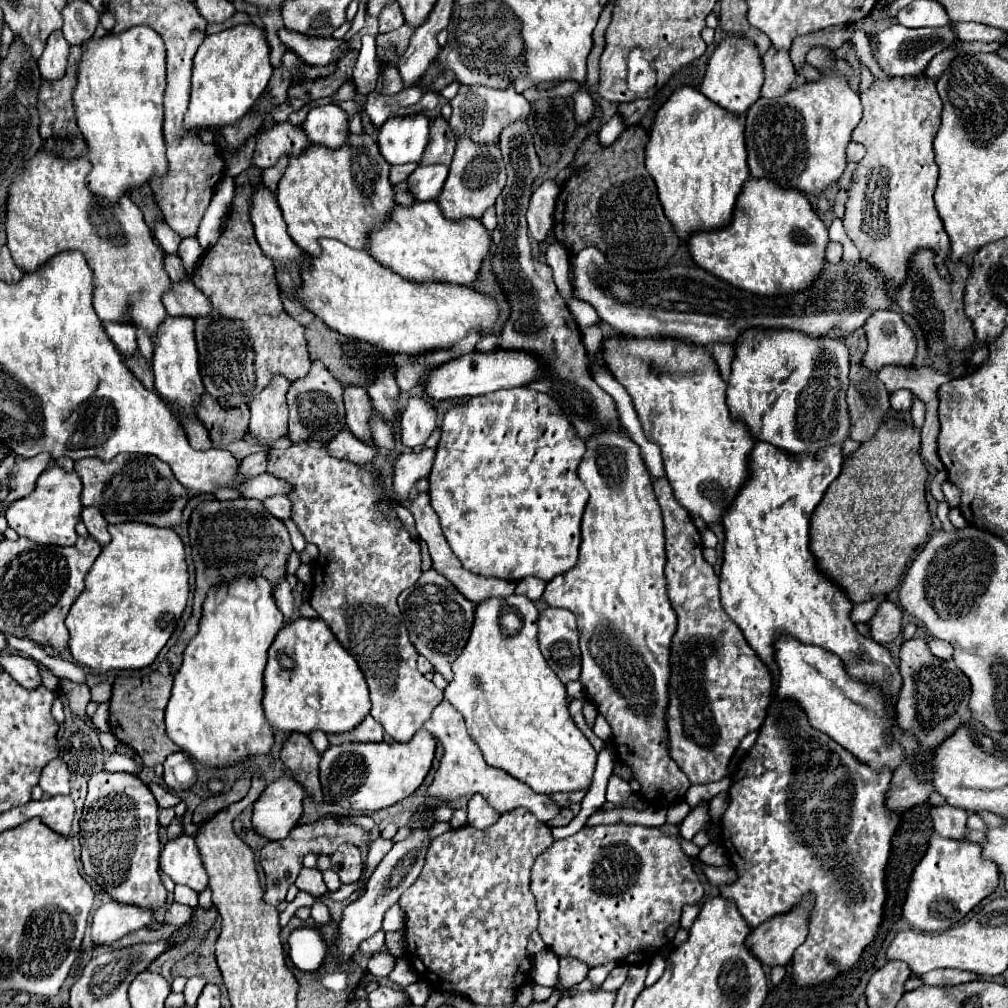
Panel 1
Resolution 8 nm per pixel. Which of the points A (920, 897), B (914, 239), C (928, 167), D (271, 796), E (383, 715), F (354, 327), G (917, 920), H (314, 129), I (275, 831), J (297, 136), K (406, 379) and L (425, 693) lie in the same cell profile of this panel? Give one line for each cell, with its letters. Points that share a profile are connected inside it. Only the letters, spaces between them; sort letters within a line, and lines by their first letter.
A G
B C
D I
E L
F
H
J
K

